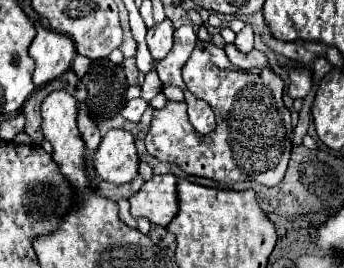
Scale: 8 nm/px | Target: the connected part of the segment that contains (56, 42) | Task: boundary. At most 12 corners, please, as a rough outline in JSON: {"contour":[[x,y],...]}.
{"contour":[[35,26],[29,46],[33,84],[41,88],[71,68],[67,36]]}

